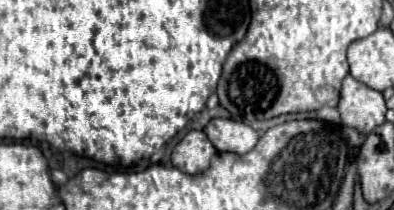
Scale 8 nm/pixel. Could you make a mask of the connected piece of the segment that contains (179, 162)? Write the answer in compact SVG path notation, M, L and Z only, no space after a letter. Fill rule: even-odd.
M188 131L172 151L172 165L184 173L194 175L210 167L214 153L216 149L204 131Z

